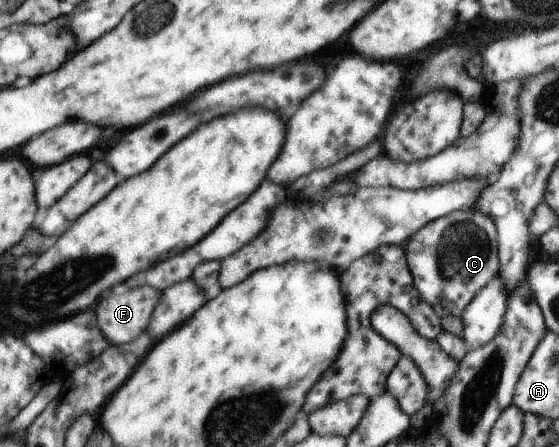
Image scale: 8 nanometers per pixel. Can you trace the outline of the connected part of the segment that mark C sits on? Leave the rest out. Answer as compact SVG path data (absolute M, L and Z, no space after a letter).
M465 209L461 212L453 212L455 216L439 217L435 222L427 224L419 232L415 232L407 242L405 242L405 256L411 276L413 277L414 287L419 296L430 308L436 310L437 316L457 315L462 316L466 306L472 298L498 274L500 269L498 259L498 232L493 219L475 209Z

